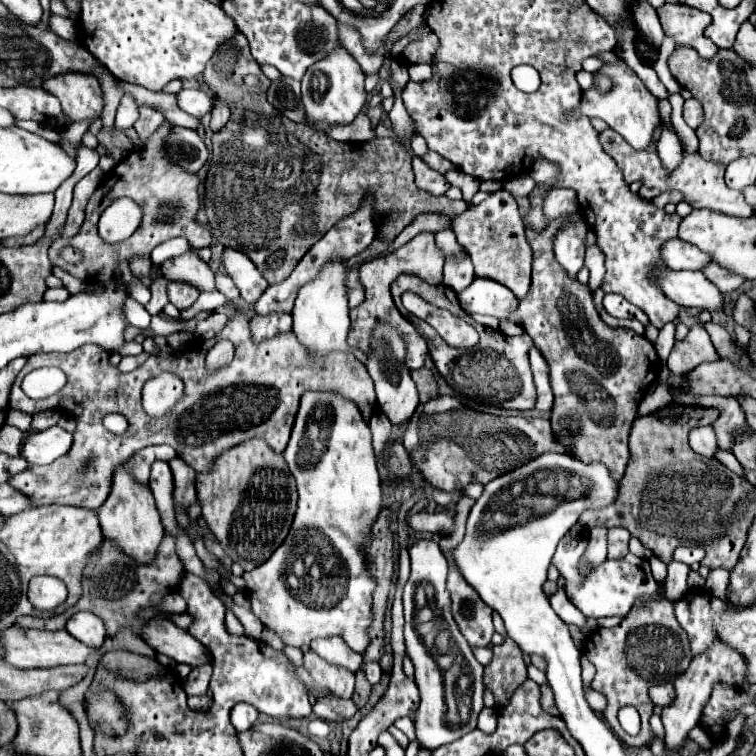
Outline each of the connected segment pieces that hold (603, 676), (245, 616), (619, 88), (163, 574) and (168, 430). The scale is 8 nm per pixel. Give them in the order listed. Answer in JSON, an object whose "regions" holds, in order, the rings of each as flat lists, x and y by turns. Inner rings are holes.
{"regions":[[[649,601,639,607,633,607,631,613,611,629,595,629,585,639,585,657,595,665,597,673,591,687,607,697,607,707,601,711,605,721,611,721,613,733,629,747,647,747,653,739,653,731,649,727,649,717,653,715,653,701,649,699,651,685,673,683,679,675,683,675,693,659,689,639,685,629,675,621,673,601],[625,705,633,705,641,715,641,731,639,735,627,735,619,721,617,711]],[[233,603,233,605,231,605,231,611,233,611,233,613,237,615,237,619,243,623,247,637,251,637,251,639,261,639,261,629,263,629,263,625,261,625,261,621,259,621,249,609,237,607,237,605]],[[621,61,621,63,607,63,599,71,603,75,609,75,613,79,613,89,609,93,599,93,597,89,589,89,583,93,581,105,571,111,571,115,587,115,587,117,599,117,603,119,613,131,617,131,633,149,645,151,653,147,653,133,659,127,659,107,657,99,651,95,651,91,643,85,643,81]],[[165,533,161,545,159,545,159,553,155,557,153,563,149,565,137,565,131,557,123,555,117,547,113,547,109,541,103,541,101,549,91,553,87,559,87,567,83,571,83,597,77,601,77,605,73,605,71,609,67,609,61,615,53,615,49,619,39,619,39,617,19,617,19,621,15,621,17,627,23,629,47,629,47,631,59,631,65,627,65,621,77,613,77,611,91,611,97,617,103,619,105,629,109,635,117,633,121,627,131,627,137,635,141,631,141,627,145,625,141,619,137,619,137,613,143,607,155,607,161,603,161,599,175,591,179,579,183,575,183,563,175,553,175,537]],[[241,313,229,317,225,329,221,331,221,337,233,341,233,345,237,347,237,353,235,353,235,359,231,361,231,365,221,367,217,371,209,371,205,367,207,347,211,347,211,343,215,339,207,339,207,341,195,339,187,351,177,355,177,359,165,359,165,357,153,357,151,355,141,367,137,367,131,373,119,373,119,369,109,363,109,353,105,349,99,349,97,345,83,345,83,347,79,347,71,353,49,353,49,355,41,353,41,355,29,357,29,363,21,369,13,387,11,387,11,391,9,391,9,407,33,415,37,401,29,399,21,391,21,381,33,369,55,365,67,375,67,385,55,395,55,399,49,403,49,407,67,409,73,415,73,419,77,421,77,429,73,433,73,445,71,445,67,455,55,459,47,467,35,467,33,465,33,467,25,469,23,473,11,477,9,485,13,485,15,489,19,489,27,497,31,497,33,505,53,505,53,503,57,503,57,505,75,505,75,507,99,509,105,503,105,499,111,491,111,479,113,479,115,467,125,463,131,457,131,453,135,453,137,449,143,449,147,445,161,445,161,443,171,445,177,451,177,455,185,463,189,463,197,473,211,471,211,465,221,455,221,451,235,447,235,445,239,445,247,439,253,439,253,437,265,439,267,445,271,445,271,449,275,449,275,453,283,453,285,447,287,447,289,435,291,435,293,419,297,415,299,399,305,391,339,393,341,397,347,397,349,401,355,401,355,405,359,405,359,411,363,413,363,421,371,419,371,415,377,409,373,381,371,381,365,365,359,363,351,353,329,353,327,357,311,357,311,353,307,353,307,349,303,349,303,345,299,345,293,331,283,333,279,337,271,337,271,341,261,341,261,345,255,345,251,341,251,331,247,329,247,321,249,321,249,317,245,317],[163,371,179,375,185,389,183,389,181,401,171,409,171,413,167,413,167,417,155,419,155,417,149,417,141,407,141,389,151,377,157,377],[109,413,119,413,127,419,129,427,127,427,125,433,115,435,115,433,111,433,103,427,103,417,109,415]]]}

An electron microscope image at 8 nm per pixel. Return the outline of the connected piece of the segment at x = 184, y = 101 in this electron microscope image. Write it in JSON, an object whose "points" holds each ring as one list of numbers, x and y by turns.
{"points":[[183,89,181,93,177,93,177,101,179,107,195,117,203,117,207,113,211,113,215,101,209,93,201,91,201,89]]}

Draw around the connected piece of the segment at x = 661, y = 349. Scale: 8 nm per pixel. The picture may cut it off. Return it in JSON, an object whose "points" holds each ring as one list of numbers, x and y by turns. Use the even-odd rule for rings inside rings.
{"points":[[667,323,667,325,659,331,659,337,657,337,657,343,655,343,655,349,657,349,657,353,659,353,660,361,667,361,673,345,675,345,675,323]]}

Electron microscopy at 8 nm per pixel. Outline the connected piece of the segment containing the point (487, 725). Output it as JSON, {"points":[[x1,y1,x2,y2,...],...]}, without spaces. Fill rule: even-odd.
{"points":[[486,708,480,712,477,720,477,728,486,734,491,734,497,727,497,713,494,709]]}

